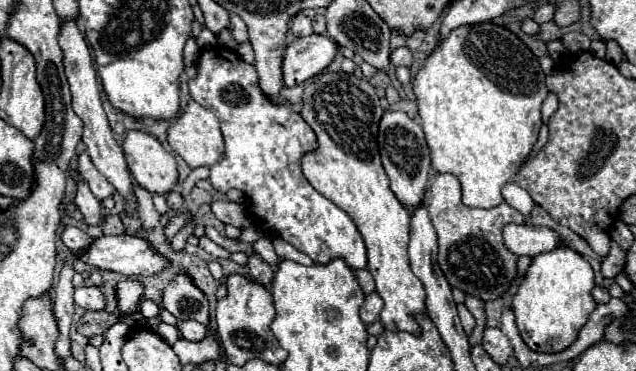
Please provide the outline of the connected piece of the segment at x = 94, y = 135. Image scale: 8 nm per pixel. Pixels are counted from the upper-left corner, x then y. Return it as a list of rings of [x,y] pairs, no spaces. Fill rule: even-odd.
[[[67,19],[61,25],[59,31],[59,45],[63,49],[63,65],[65,65],[65,75],[71,87],[71,97],[73,97],[73,111],[75,115],[83,121],[83,143],[87,145],[87,153],[93,159],[95,167],[115,185],[117,193],[121,193],[127,199],[127,211],[133,211],[137,207],[137,201],[133,197],[133,185],[131,185],[131,175],[127,171],[127,163],[123,157],[123,149],[119,143],[113,139],[113,131],[109,127],[107,115],[101,105],[101,93],[99,93],[99,83],[97,83],[97,73],[93,67],[93,59],[89,53],[89,47],[85,43],[83,33],[79,31],[79,25],[75,19]]]

